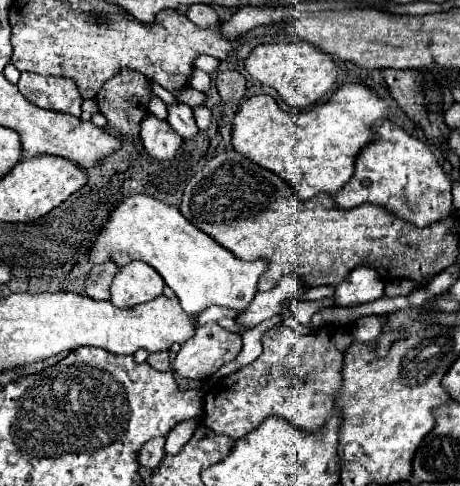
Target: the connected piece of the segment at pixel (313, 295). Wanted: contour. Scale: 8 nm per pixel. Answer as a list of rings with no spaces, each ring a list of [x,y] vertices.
[[[314,287],[314,289],[306,289],[304,301],[318,301],[330,295],[332,295],[332,287]]]

